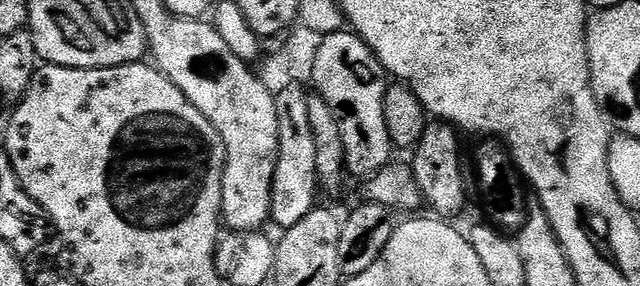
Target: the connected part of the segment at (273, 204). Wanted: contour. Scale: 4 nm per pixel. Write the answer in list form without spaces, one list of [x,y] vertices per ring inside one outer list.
[[[292,84],[275,93],[278,110],[278,158],[272,178],[272,197],[270,198],[270,220],[280,230],[298,226],[306,214],[317,207],[316,192],[318,181],[314,166],[314,130],[310,130],[309,93],[304,84]]]

